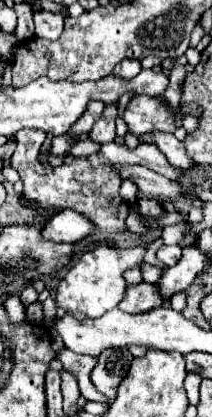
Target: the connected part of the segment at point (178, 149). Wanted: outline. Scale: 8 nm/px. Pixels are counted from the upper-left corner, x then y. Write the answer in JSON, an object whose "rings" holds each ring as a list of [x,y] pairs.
{"rings":[[[154,134],[156,138],[156,146],[160,148],[160,152],[168,158],[168,162],[176,168],[176,170],[190,170],[194,168],[194,162],[192,158],[188,156],[184,144],[180,140],[174,138],[174,134]]]}

